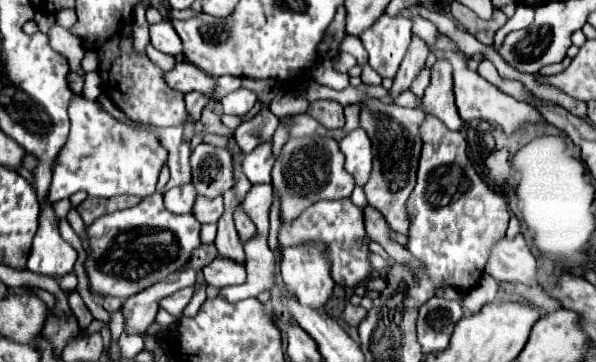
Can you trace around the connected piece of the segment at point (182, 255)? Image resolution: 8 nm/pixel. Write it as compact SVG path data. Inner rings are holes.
M159 193L145 197L131 209L115 211L95 219L89 227L85 227L89 251L83 263L91 293L101 299L119 297L123 301L167 279L171 273L183 269L189 263L193 251L201 247L199 229L201 223L195 221L193 213L169 213Z

